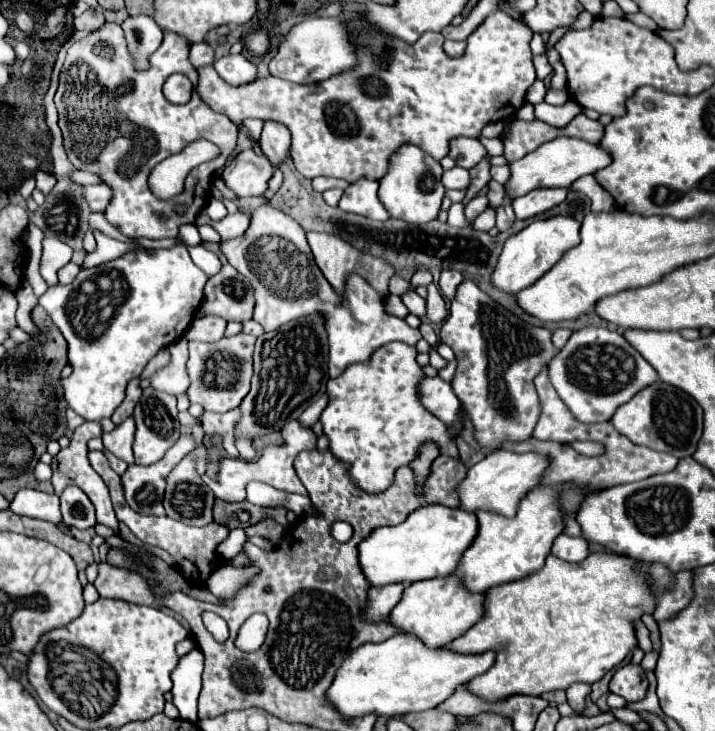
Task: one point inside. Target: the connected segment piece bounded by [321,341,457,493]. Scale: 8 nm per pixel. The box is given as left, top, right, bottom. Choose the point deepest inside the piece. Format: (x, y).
(375, 422)

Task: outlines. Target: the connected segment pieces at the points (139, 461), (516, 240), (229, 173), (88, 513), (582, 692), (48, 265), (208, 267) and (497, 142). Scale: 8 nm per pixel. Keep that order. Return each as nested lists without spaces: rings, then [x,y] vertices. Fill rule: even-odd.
[[[153,387],[145,389],[135,413],[135,441],[133,441],[133,455],[135,455],[135,465],[151,465],[157,463],[171,447],[173,443],[179,439],[179,421],[177,421],[177,407],[175,407],[175,397],[155,391]]]
[[[557,215],[549,219],[537,219],[517,235],[511,235],[503,245],[503,253],[491,275],[493,285],[507,293],[519,293],[521,289],[533,285],[539,277],[547,273],[547,269],[551,269],[561,259],[565,251],[579,245],[579,227],[581,225],[575,219]]]
[[[253,149],[241,151],[229,167],[223,169],[223,181],[239,197],[257,197],[267,191],[269,179],[273,177],[273,165],[265,155],[257,155]]]
[[[71,485],[71,487],[67,487],[63,491],[63,495],[61,495],[61,513],[63,513],[65,525],[69,525],[69,527],[89,529],[89,527],[93,527],[97,523],[93,503],[75,485]]]
[[[571,685],[567,689],[567,703],[575,709],[575,713],[581,713],[585,709],[585,699],[591,693],[591,685]]]
[[[45,237],[43,239],[43,255],[41,255],[40,273],[47,285],[57,285],[57,271],[59,267],[63,267],[65,263],[69,263],[73,255],[73,249],[53,237]]]
[[[188,247],[188,251],[191,259],[193,259],[193,263],[199,269],[203,269],[208,277],[212,277],[220,271],[222,263],[215,253],[205,251],[203,247],[199,247],[199,249]]]
[[[483,136],[479,137],[482,145],[486,148],[488,154],[492,157],[502,155],[504,152],[503,142],[499,138],[485,138]]]

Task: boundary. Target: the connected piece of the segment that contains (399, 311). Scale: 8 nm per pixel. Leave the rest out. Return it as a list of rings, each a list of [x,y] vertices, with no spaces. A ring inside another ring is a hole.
[[[390,294],[384,299],[385,310],[388,314],[404,319],[409,310],[404,305],[400,296]]]

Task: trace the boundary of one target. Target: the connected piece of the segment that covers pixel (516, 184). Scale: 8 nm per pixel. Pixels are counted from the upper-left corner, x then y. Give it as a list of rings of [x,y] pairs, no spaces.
[[[557,137],[555,141],[547,141],[537,151],[511,163],[511,179],[505,185],[505,191],[511,199],[515,199],[539,187],[571,187],[571,183],[579,177],[593,175],[609,163],[611,157],[607,157],[607,151],[603,147],[577,137]]]

